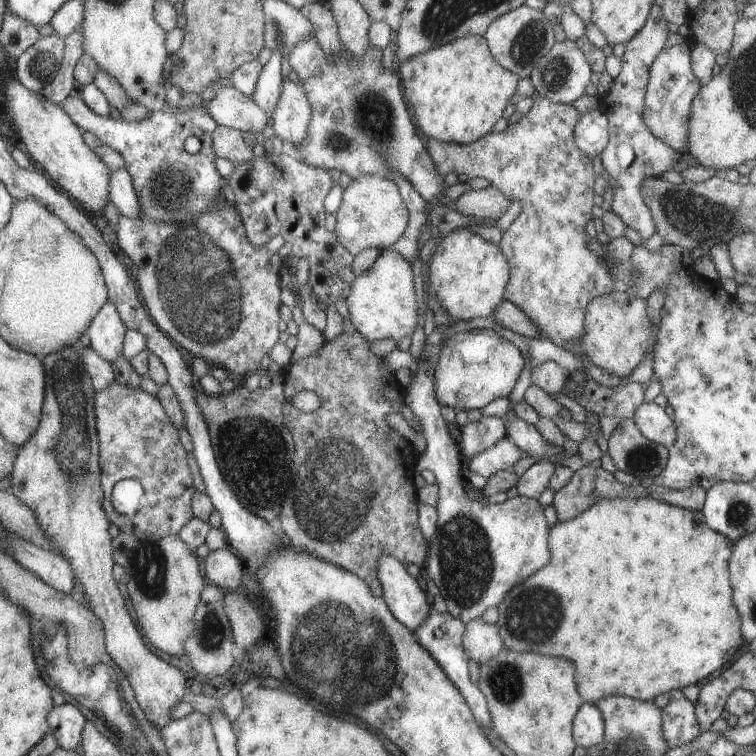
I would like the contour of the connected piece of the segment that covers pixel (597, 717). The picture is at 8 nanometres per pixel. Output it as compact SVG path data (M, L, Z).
M584 702L574 714L573 737L575 744L589 749L600 745L605 732L605 720L602 713L593 703Z

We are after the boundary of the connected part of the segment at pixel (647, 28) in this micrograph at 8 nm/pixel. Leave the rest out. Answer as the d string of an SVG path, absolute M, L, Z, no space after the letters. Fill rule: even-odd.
M654 5L646 18L646 24L626 42L620 57L619 74L612 80L609 91L601 100L605 106L611 106L603 108L607 112L608 141L598 156L602 160L603 170L607 171L613 184L610 210L621 218L626 227L635 230L643 243L657 231L657 227L654 225L653 215L643 202L641 186L648 178L659 177L665 170L669 170L680 157L676 150L651 134L642 118L649 70L665 44L668 33L665 26L666 19L661 15L661 9Z

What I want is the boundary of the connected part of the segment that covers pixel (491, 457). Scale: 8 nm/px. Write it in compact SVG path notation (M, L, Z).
M505 436L493 446L490 446L489 449L474 454L474 456L468 460L467 468L471 472L476 472L488 478L488 476L502 471L503 469L511 469L512 464L519 457L523 456L518 447Z

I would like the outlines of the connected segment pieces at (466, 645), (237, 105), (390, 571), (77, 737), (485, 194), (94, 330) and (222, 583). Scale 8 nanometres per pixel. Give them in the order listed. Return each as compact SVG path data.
M479 616L464 624L462 648L469 660L475 661L478 665L483 664L497 655L502 647L496 623L486 623Z
M229 84L218 90L214 98L205 104L208 114L217 125L239 132L251 132L257 136L256 134L261 133L265 125L269 124L267 112Z
M391 555L378 558L376 568L382 585L382 599L403 626L414 631L428 615L429 606L417 580L405 572L405 568Z
M65 702L50 712L49 732L57 737L61 747L74 751L82 744L87 721L75 704Z
M493 186L476 190L468 189L449 202L448 207L463 215L475 216L477 219L497 220L499 214L503 214L507 208L507 198Z
M107 301L88 328L90 345L105 360L113 362L123 356L122 342L125 340L126 329L118 310L115 310L111 301Z
M228 546L209 551L203 558L205 578L223 591L233 591L241 587L243 563Z

